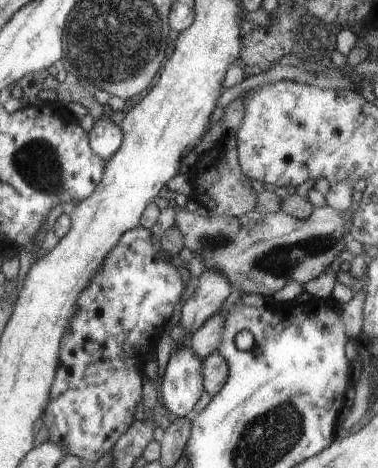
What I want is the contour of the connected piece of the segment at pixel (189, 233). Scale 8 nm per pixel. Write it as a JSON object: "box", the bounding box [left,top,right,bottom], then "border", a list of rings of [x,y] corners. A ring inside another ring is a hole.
{"box":[174,204,354,297],"border":[[[326,204],[320,208],[313,207],[305,219],[297,219],[280,210],[268,214],[252,210],[237,217],[216,216],[212,212],[208,212],[208,216],[200,216],[196,212],[185,212],[178,207],[175,210],[174,225],[182,233],[183,246],[198,256],[200,261],[204,260],[204,269],[218,269],[230,281],[232,290],[240,288],[243,292],[256,292],[265,297],[271,296],[292,280],[302,284],[315,279],[322,271],[335,265],[340,251],[352,240],[349,232],[354,211],[349,209],[340,212]]]}

